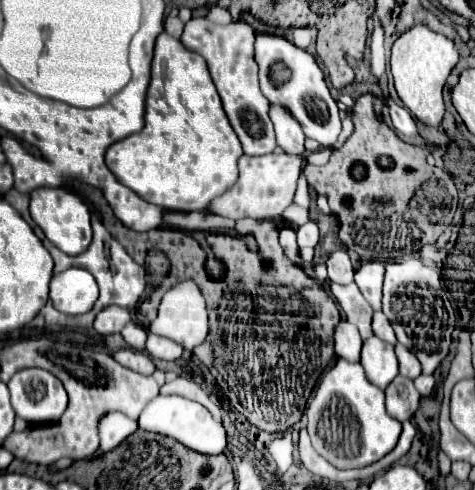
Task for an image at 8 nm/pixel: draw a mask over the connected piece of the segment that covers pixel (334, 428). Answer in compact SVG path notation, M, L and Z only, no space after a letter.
M339 358L335 366L323 376L315 392L335 392L335 396L343 400L343 408L351 408L351 412L355 412L355 420L359 420L359 440L355 440L355 444L351 444L351 420L343 420L343 416L339 416L335 400L331 400L331 404L323 404L323 412L319 412L319 420L315 420L315 424L307 424L313 448L335 468L361 468L373 464L397 444L401 422L387 414L385 392L367 380L361 364Z

